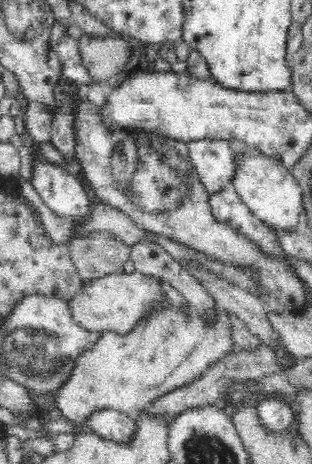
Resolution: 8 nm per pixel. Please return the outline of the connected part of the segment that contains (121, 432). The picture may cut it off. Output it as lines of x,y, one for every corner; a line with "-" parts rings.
105,408
93,412
84,423
84,428
92,430
104,439
126,443
132,437
132,431
136,429
129,415
114,409

